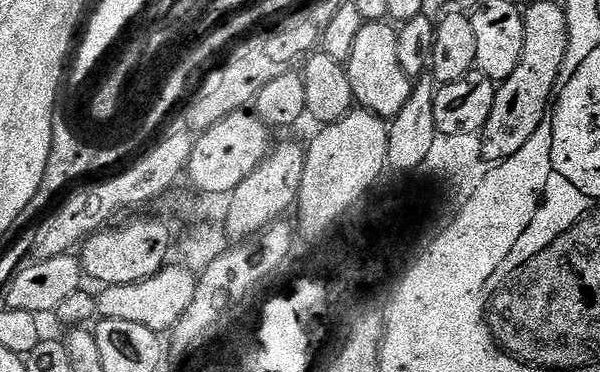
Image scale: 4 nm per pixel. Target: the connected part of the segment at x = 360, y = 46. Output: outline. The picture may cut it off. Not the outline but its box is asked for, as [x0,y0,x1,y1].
[344,21,415,120]

